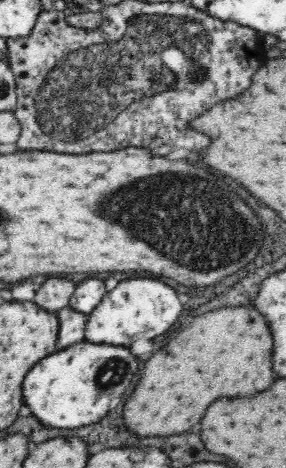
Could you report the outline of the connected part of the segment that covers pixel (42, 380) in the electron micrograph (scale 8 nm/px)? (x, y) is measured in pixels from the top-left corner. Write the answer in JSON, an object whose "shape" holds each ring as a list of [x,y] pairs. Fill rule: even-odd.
{"shape":[[[87,340],[74,344],[66,350],[60,350],[56,354],[50,354],[42,358],[26,376],[22,394],[34,416],[52,428],[76,428],[76,426],[88,426],[92,422],[98,422],[104,418],[110,410],[110,404],[114,398],[120,398],[126,388],[132,384],[134,374],[138,372],[138,360],[130,352],[130,348],[124,346],[96,346]]]}

